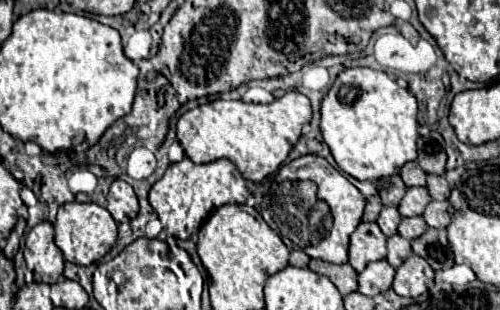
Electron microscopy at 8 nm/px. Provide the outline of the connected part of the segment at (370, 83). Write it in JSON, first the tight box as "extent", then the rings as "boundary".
{"extent":[320,66,418,180],"boundary":[[[366,66],[342,70],[328,94],[322,100],[322,120],[320,130],[324,142],[328,144],[336,164],[358,180],[378,180],[396,174],[406,162],[416,160],[416,140],[418,140],[418,102],[408,88],[402,88],[386,72],[372,70]]]}

